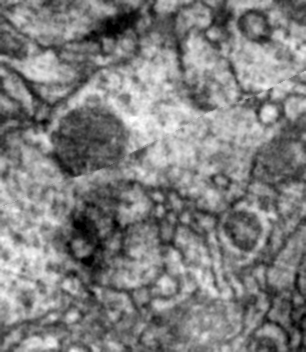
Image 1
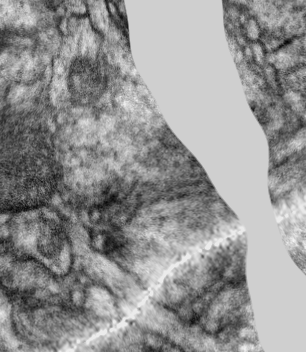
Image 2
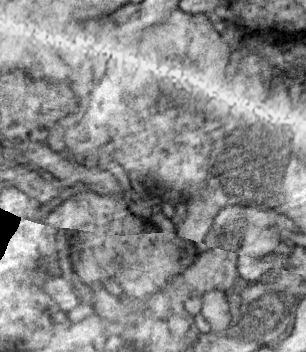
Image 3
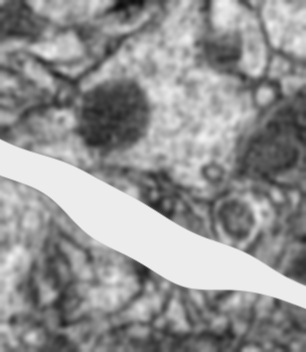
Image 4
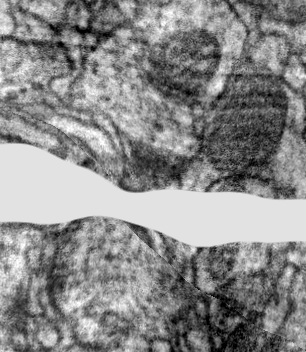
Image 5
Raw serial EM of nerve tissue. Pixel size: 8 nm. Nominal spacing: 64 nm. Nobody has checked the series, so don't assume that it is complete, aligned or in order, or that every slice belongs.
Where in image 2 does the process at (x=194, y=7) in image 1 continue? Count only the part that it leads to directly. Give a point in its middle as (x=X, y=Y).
(x=76, y=3)

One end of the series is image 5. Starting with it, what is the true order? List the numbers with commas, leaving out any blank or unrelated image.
5, 3, 2, 4, 1

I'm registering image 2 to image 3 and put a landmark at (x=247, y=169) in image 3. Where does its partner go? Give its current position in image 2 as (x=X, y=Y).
(x=32, y=169)

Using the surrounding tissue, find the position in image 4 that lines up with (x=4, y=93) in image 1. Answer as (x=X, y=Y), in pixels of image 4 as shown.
(x=24, y=76)

